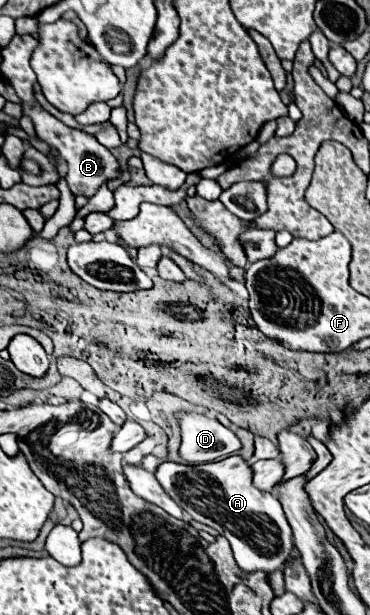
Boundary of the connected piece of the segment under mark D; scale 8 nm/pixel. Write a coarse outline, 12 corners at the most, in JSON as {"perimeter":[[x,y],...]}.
{"perimeter":[[176,412],[180,456],[218,462],[242,448],[212,416]]}

